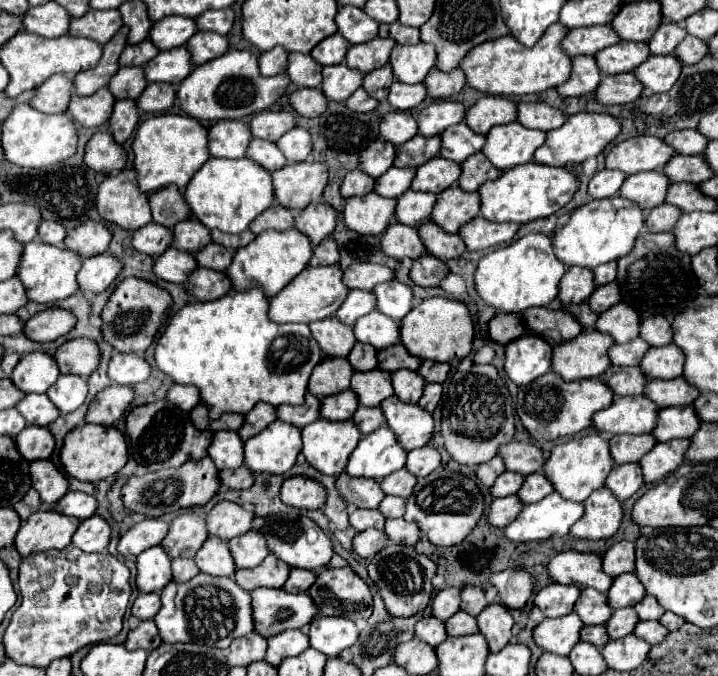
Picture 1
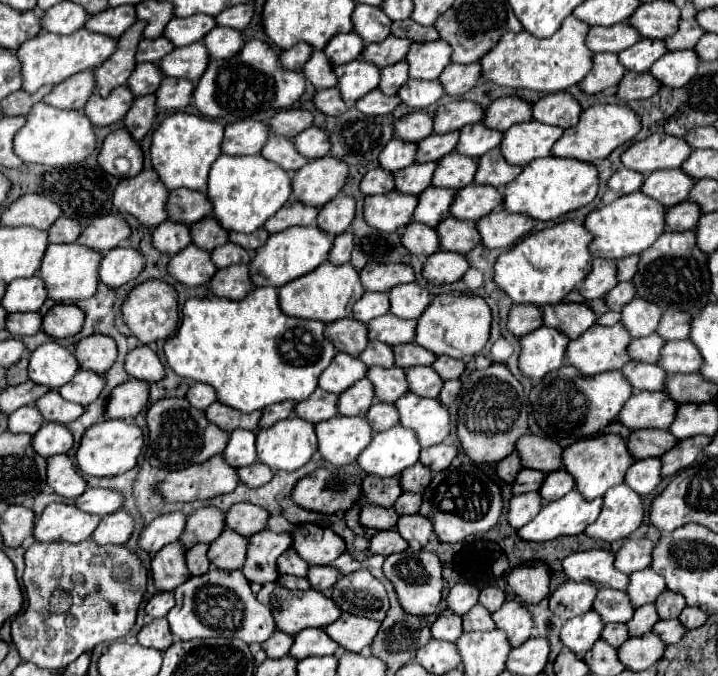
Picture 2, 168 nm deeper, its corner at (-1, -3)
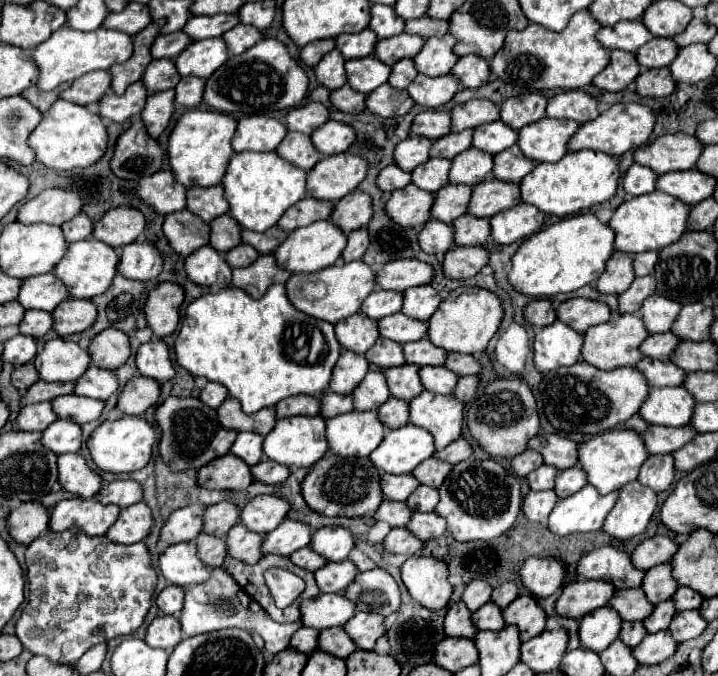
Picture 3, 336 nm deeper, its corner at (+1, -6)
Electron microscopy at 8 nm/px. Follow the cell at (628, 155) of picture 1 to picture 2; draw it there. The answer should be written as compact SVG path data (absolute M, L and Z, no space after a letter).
M653 133L651 137L633 143L623 155L621 163L627 169L637 169L639 173L653 173L657 169L675 169L681 167L683 161L693 153L685 139Z

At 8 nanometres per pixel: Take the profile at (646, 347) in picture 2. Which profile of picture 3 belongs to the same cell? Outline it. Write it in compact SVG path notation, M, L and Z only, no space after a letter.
M671 332L651 334L645 338L645 342L641 342L641 352L643 352L643 356L649 356L649 358L669 360L669 354L677 346L677 342L679 342L679 338Z

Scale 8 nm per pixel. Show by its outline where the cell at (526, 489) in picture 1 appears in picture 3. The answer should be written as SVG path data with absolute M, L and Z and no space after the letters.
M573 466L573 468L567 468L567 470L563 470L563 472L557 472L555 488L553 488L553 490L555 490L555 494L557 494L559 498L565 498L565 496L571 496L571 494L575 494L577 490L581 490L585 484L587 484L585 472L583 472L581 468Z

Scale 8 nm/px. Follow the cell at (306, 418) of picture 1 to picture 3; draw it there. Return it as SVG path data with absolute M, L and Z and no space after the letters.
M325 392L319 396L321 398L321 418L335 418L339 414L345 414L351 410L351 396L349 394L335 394L335 392Z

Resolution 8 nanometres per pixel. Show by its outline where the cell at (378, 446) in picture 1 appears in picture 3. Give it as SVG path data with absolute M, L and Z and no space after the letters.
M413 424L389 430L369 460L381 472L409 474L435 452L433 436Z

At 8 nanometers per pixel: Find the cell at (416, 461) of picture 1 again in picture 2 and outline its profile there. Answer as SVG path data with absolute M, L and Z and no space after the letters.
M439 443L433 447L427 447L421 451L421 463L431 467L435 473L443 471L451 465L451 461L457 457L459 449L457 445L449 445L449 443Z

